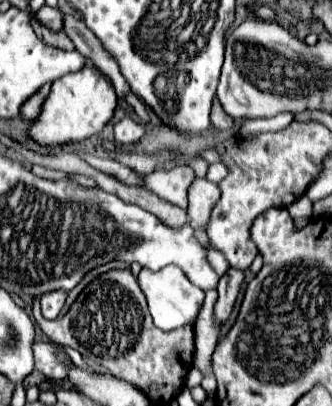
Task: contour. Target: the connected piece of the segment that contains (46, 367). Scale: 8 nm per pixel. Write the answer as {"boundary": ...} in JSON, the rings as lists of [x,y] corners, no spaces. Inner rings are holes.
{"boundary":[[[35,341],[33,343],[33,355],[35,355],[35,369],[41,371],[45,377],[55,379],[55,381],[67,379],[65,365],[55,357],[55,345],[53,343]]]}

